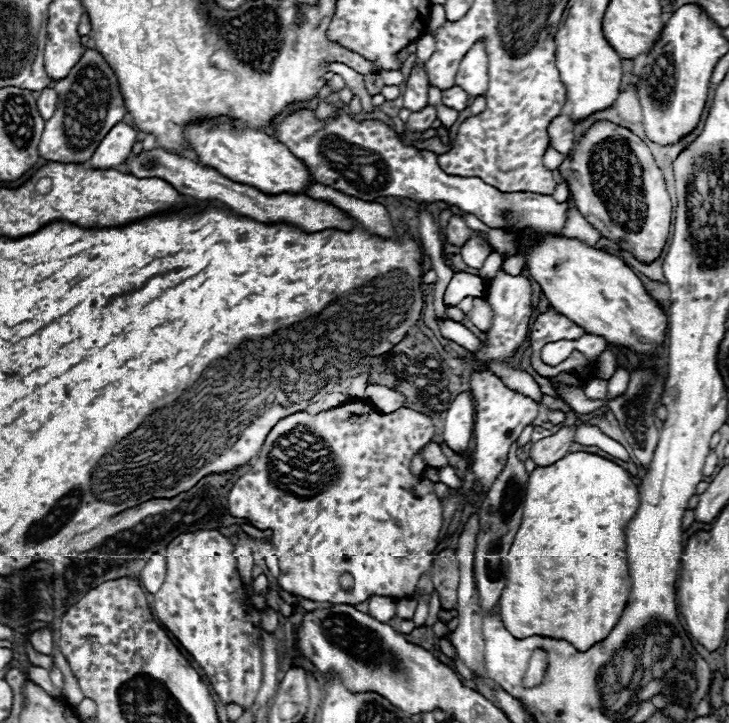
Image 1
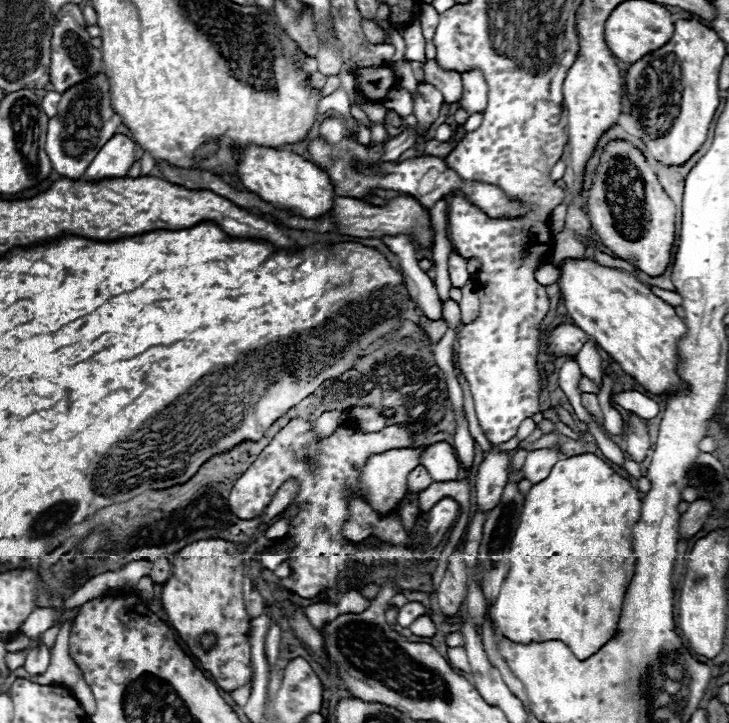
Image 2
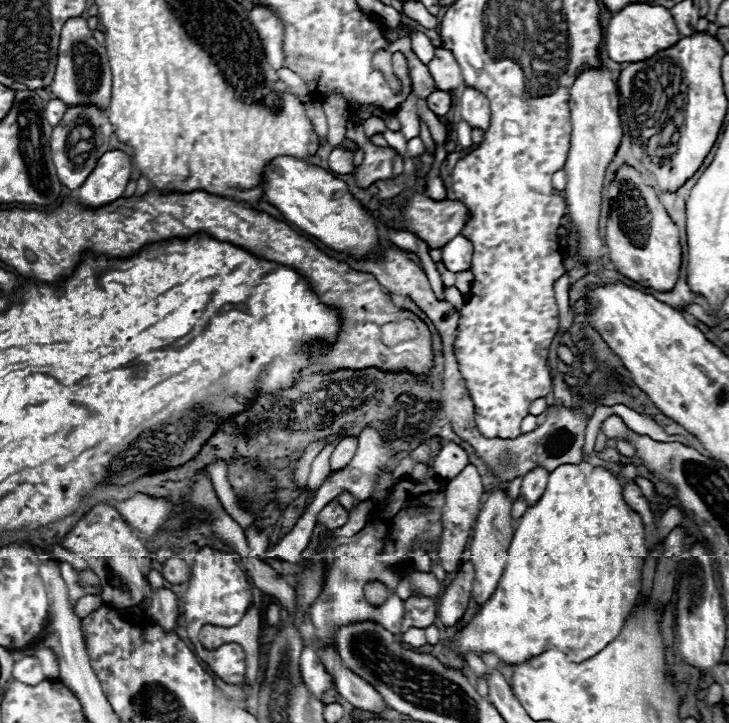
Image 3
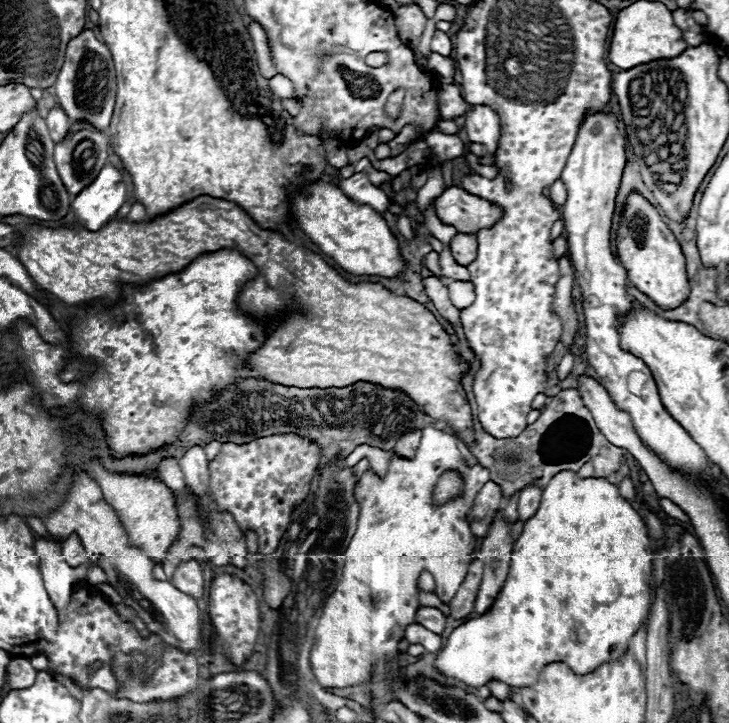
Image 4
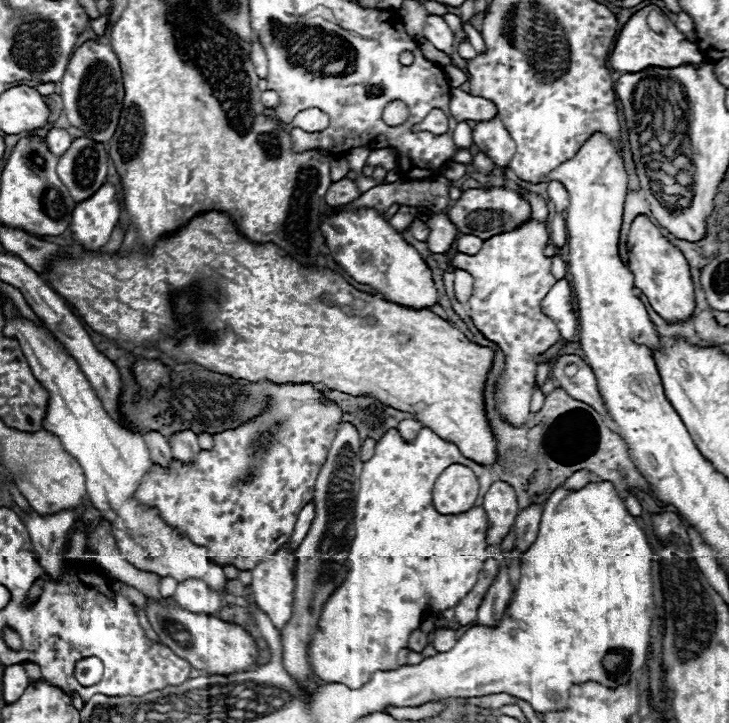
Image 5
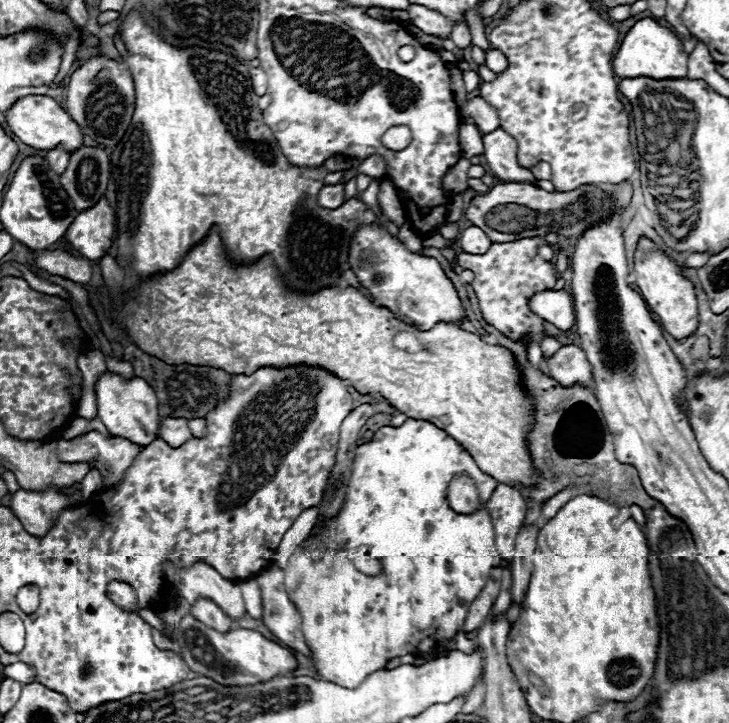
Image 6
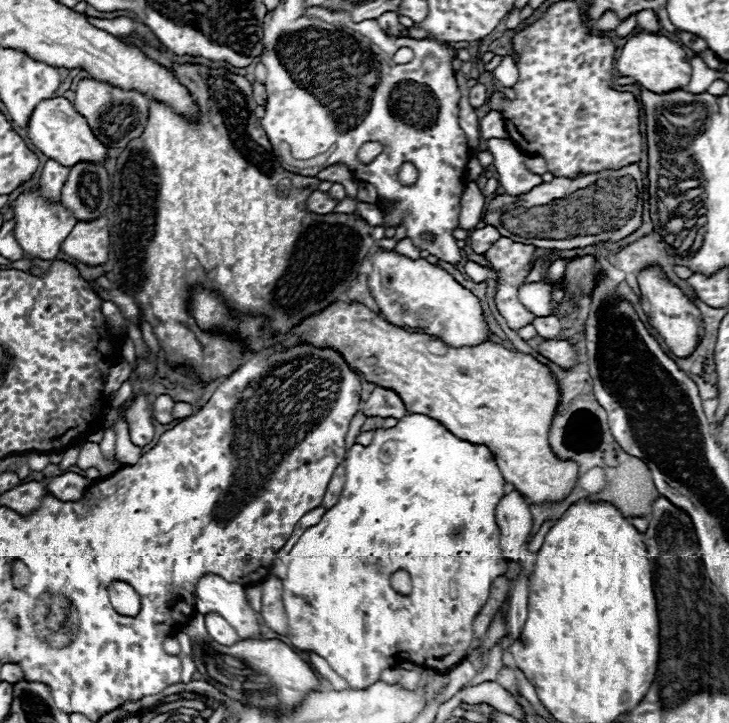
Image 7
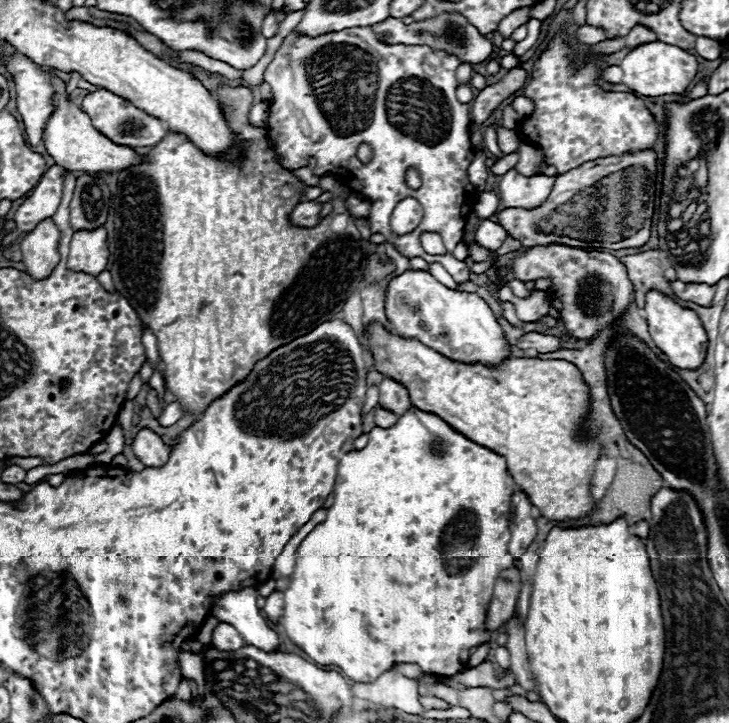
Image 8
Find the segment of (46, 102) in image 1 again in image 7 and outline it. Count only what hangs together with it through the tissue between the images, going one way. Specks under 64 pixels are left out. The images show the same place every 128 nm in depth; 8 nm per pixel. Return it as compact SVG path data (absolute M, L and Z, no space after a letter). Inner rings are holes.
M48 158L46 164L44 164L44 170L42 170L42 176L40 176L42 194L44 194L46 198L60 200L60 190L62 190L64 180L68 178L68 172L70 172L68 166L62 166L62 164L58 164L56 160Z

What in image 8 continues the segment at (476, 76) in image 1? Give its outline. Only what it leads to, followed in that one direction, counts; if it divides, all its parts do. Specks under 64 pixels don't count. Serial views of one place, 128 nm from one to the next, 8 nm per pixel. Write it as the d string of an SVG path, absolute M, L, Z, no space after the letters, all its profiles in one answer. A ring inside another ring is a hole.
M488 128L486 132L484 132L484 148L488 150L488 152L492 152L496 158L502 158L504 154L500 152L500 148L498 148L498 142L496 142L496 132L492 130L492 128ZM516 168L508 170L506 174L500 176L498 182L498 194L500 194L500 204L506 208L536 208L540 206L546 196L550 194L550 188L556 178L538 174L538 176L524 176Z

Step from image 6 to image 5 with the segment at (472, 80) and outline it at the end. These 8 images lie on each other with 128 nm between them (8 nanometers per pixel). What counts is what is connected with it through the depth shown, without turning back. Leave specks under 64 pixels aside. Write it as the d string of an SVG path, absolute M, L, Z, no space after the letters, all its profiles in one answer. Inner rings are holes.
M454 64L444 66L444 74L446 74L446 78L448 78L448 84L454 86L454 88L458 88L458 86L462 86L462 84L466 82L466 72L460 70L460 68L456 68Z

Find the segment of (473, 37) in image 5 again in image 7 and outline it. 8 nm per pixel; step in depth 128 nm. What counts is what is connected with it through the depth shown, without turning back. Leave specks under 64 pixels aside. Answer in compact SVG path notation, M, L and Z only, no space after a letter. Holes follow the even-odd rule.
M502 56L500 66L496 66L492 74L494 74L504 86L514 86L516 80L518 80L518 68L516 68L514 58L512 58L512 56Z

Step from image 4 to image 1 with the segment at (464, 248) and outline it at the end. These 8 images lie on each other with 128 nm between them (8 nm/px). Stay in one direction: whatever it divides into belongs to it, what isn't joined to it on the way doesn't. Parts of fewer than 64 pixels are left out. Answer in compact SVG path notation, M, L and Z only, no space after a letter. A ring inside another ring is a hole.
M458 272L446 286L444 306L458 306L458 302L466 296L484 296L484 284L480 276Z

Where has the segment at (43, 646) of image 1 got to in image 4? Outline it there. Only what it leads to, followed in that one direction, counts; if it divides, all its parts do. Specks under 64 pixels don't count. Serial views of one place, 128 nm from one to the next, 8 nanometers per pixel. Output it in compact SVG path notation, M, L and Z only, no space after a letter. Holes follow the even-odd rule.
M14 656L8 664L8 674L6 674L6 680L10 682L10 688L28 688L34 684L36 680L36 674L38 670L32 668L30 664L30 658L20 658L20 656Z

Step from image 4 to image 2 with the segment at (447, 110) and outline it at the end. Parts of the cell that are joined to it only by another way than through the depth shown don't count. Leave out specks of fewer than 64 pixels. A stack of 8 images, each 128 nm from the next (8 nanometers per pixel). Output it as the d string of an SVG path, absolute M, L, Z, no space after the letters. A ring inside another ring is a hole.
M418 84L418 92L414 94L414 116L422 126L430 126L440 116L442 104L444 98L432 84Z

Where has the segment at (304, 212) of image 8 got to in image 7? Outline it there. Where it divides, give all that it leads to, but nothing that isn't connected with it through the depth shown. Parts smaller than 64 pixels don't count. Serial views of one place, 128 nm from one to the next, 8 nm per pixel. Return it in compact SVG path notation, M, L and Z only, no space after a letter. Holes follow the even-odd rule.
M316 190L316 192L312 192L312 194L308 196L306 204L308 204L308 210L312 210L312 212L316 212L316 214L330 214L330 212L336 208L338 202L332 200L328 192Z

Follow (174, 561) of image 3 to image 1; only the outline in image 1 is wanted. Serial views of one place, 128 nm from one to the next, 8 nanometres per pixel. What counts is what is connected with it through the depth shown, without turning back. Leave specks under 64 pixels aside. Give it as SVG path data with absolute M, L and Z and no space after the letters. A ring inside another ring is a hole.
M152 556L146 566L142 568L140 572L140 584L150 592L150 594L156 594L164 582L164 576L166 576L166 560L164 556Z

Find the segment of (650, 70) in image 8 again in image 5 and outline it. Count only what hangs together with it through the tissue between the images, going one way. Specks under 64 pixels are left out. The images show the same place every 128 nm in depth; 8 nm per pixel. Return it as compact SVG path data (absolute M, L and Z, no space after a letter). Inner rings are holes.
M646 6L638 12L634 12L630 16L630 20L624 24L624 28L620 30L618 34L618 40L616 40L616 46L614 46L614 52L610 56L610 66L618 72L640 72L648 66L662 66L662 68L674 68L674 66L680 66L680 64L686 64L686 62L700 62L702 60L702 52L698 50L696 44L688 42L684 38L682 32L676 30L676 26L670 22L668 24L668 30L664 34L656 34L648 28L646 24L646 18L652 10L656 10L658 6Z

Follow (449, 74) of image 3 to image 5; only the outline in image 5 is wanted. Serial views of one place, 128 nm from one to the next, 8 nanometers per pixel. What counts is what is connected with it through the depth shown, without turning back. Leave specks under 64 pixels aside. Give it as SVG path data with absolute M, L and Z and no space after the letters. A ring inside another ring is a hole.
M430 14L426 18L424 38L428 38L434 48L438 48L446 54L452 54L452 50L454 50L454 32L448 28L448 24L442 20L442 16Z

